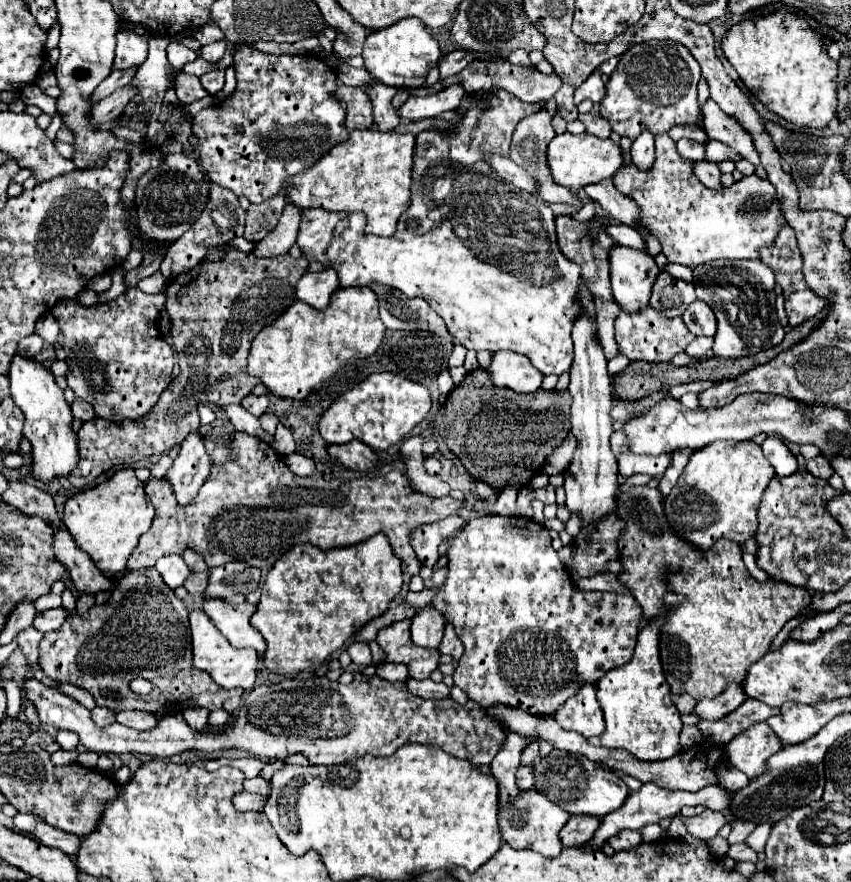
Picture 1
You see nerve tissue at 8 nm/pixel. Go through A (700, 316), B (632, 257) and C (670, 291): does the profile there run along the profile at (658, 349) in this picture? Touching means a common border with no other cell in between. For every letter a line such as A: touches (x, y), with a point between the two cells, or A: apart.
A: touches (688, 327)
B: touches (634, 312)
C: touches (664, 314)

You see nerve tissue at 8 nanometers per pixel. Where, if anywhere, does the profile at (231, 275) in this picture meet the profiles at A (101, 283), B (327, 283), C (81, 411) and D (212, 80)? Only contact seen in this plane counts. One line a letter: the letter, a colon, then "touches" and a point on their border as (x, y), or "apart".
A: apart
B: touches (297, 284)
C: touches (87, 420)
D: apart

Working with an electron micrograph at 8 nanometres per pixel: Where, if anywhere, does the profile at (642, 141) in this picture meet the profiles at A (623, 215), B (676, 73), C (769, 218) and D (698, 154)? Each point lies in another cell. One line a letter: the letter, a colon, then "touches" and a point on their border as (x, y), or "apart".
A: apart
B: touches (641, 132)
C: touches (654, 158)
D: apart

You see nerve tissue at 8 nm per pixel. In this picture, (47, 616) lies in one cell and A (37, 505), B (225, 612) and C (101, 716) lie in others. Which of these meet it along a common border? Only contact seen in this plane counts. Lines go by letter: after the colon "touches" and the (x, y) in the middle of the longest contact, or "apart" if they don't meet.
A: apart
B: apart
C: apart

